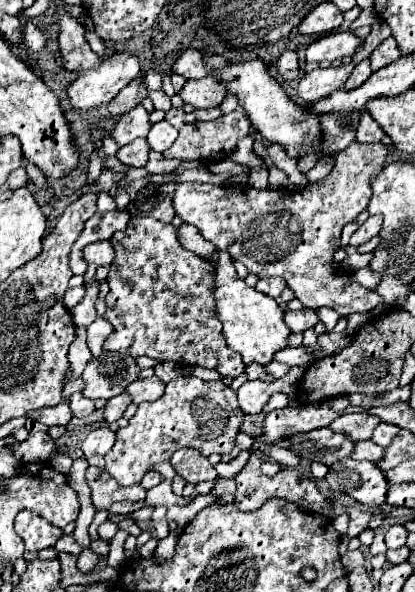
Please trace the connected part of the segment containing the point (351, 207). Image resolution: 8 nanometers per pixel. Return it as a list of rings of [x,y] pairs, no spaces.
[[[352,141],[344,151],[336,155],[336,163],[328,177],[318,183],[310,183],[300,191],[286,191],[286,189],[254,189],[250,185],[210,185],[210,183],[178,183],[174,193],[174,209],[176,215],[184,221],[194,225],[202,237],[216,245],[216,249],[230,253],[234,261],[240,261],[248,267],[250,273],[258,277],[284,277],[288,287],[294,295],[302,301],[304,307],[320,309],[332,307],[340,315],[352,313],[366,313],[372,311],[382,297],[374,291],[364,289],[356,283],[348,273],[338,273],[332,267],[334,251],[340,247],[340,233],[342,227],[354,221],[370,201],[370,179],[384,167],[386,161],[386,147],[382,143],[364,145]]]

